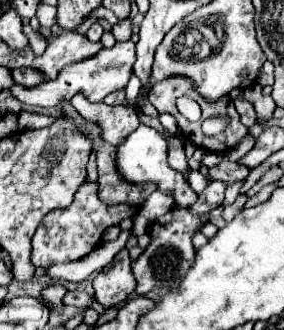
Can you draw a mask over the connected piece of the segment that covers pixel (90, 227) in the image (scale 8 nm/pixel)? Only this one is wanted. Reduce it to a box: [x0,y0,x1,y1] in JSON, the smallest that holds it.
[31,181,135,267]

